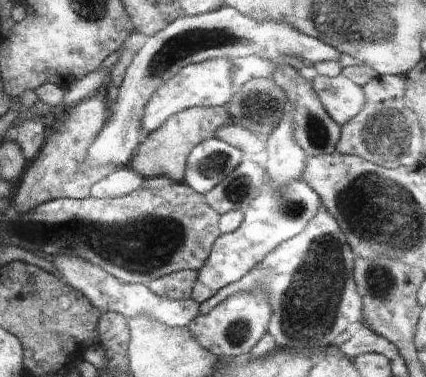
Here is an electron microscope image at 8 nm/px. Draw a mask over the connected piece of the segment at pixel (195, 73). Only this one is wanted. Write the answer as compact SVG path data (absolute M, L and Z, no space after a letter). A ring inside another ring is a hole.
M232 56L208 59L199 63L190 63L174 73L146 103L141 118L141 136L147 137L154 132L170 115L190 107L225 106L233 97L235 88L231 72L235 58Z

